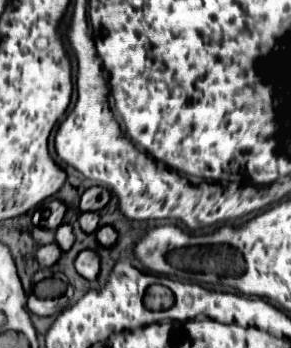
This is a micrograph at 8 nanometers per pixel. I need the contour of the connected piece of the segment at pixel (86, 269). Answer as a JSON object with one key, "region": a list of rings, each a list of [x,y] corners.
{"region":[[[81,251],[75,257],[73,265],[75,265],[75,271],[87,281],[93,281],[99,273],[99,257],[93,251]]]}

